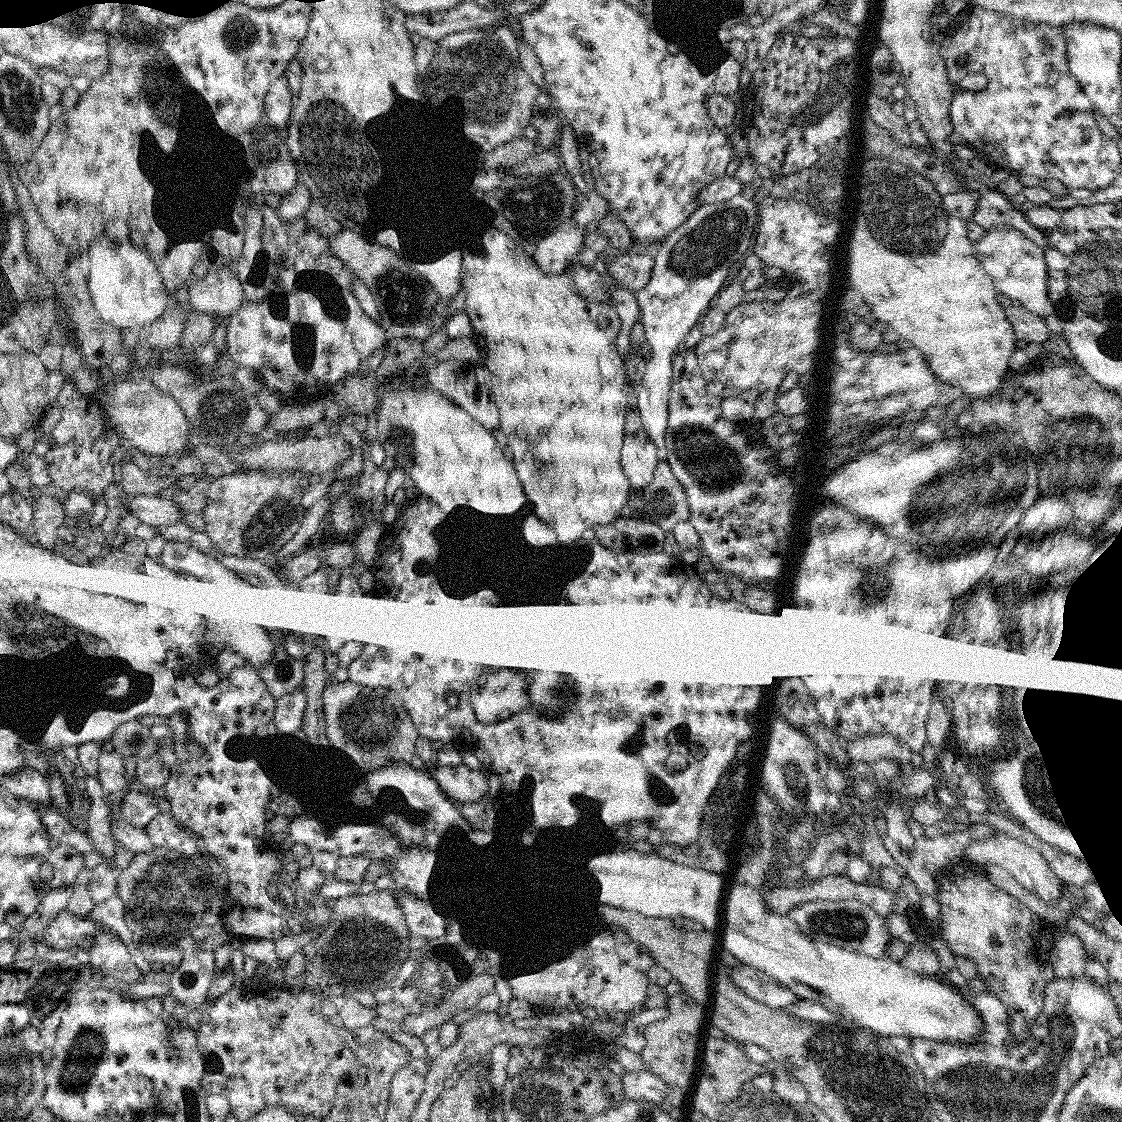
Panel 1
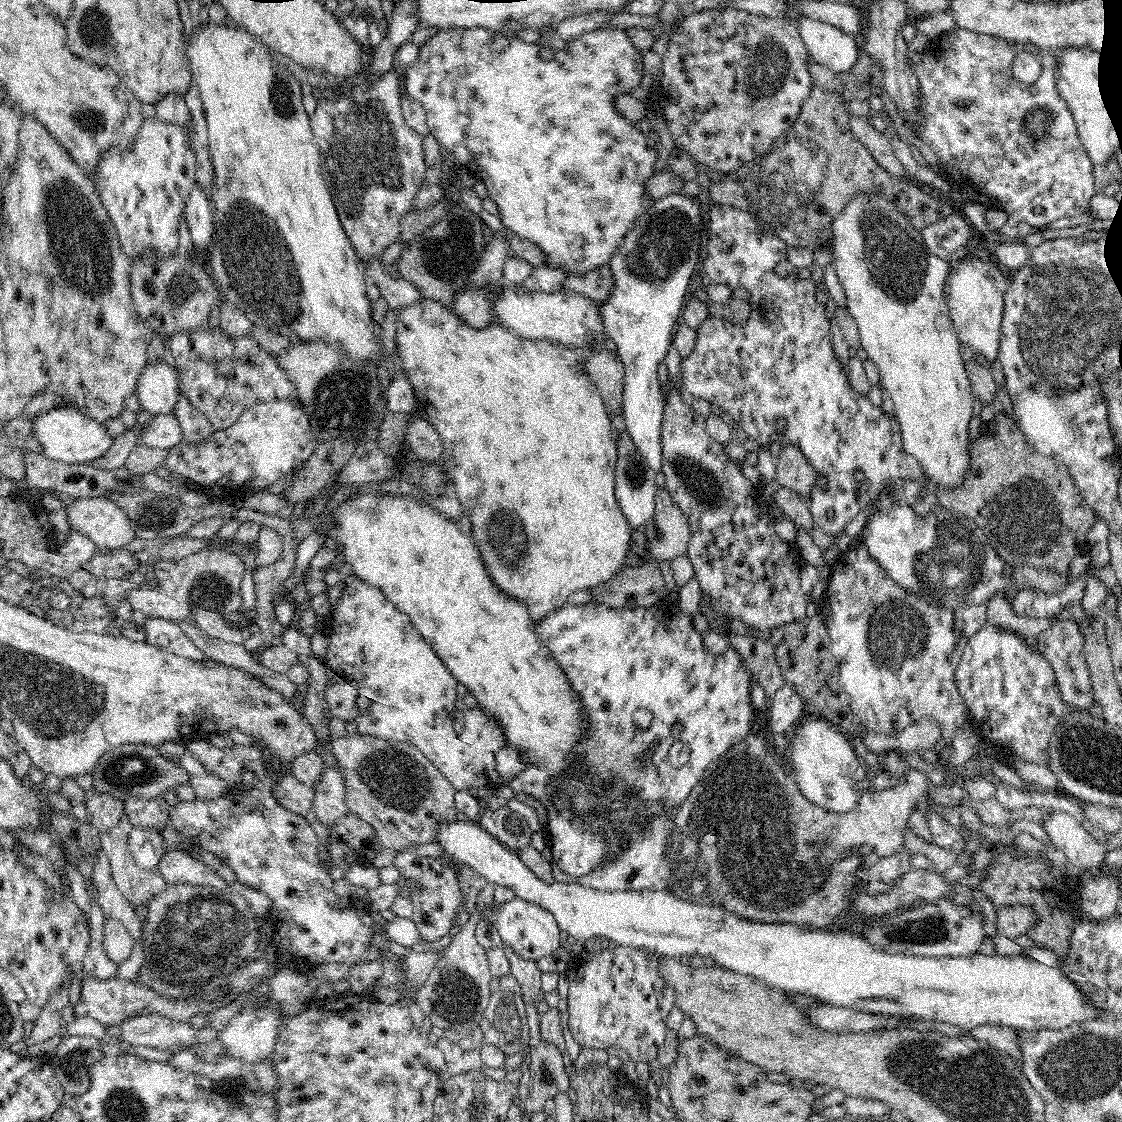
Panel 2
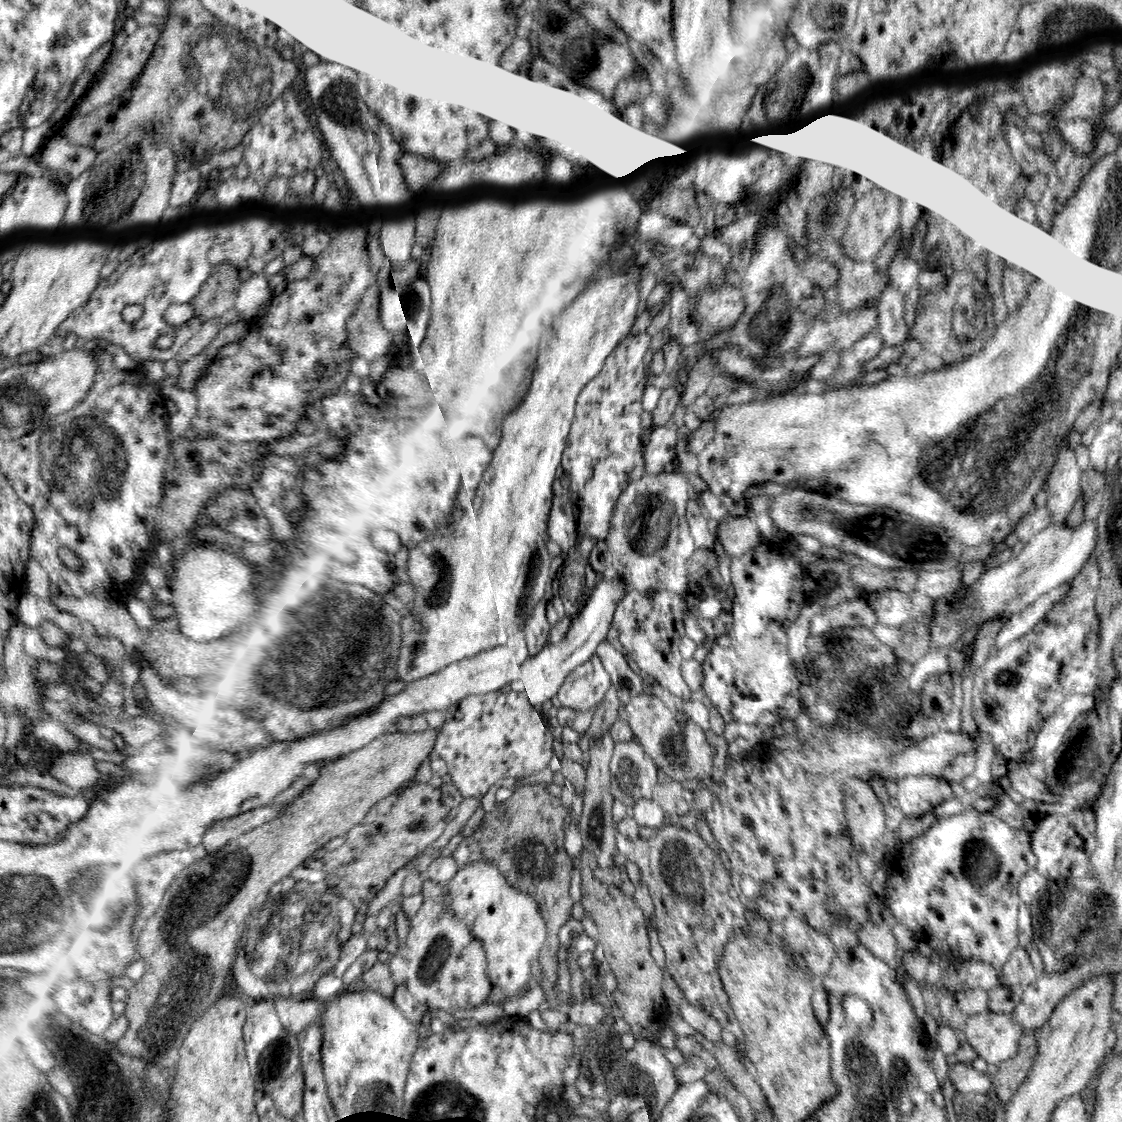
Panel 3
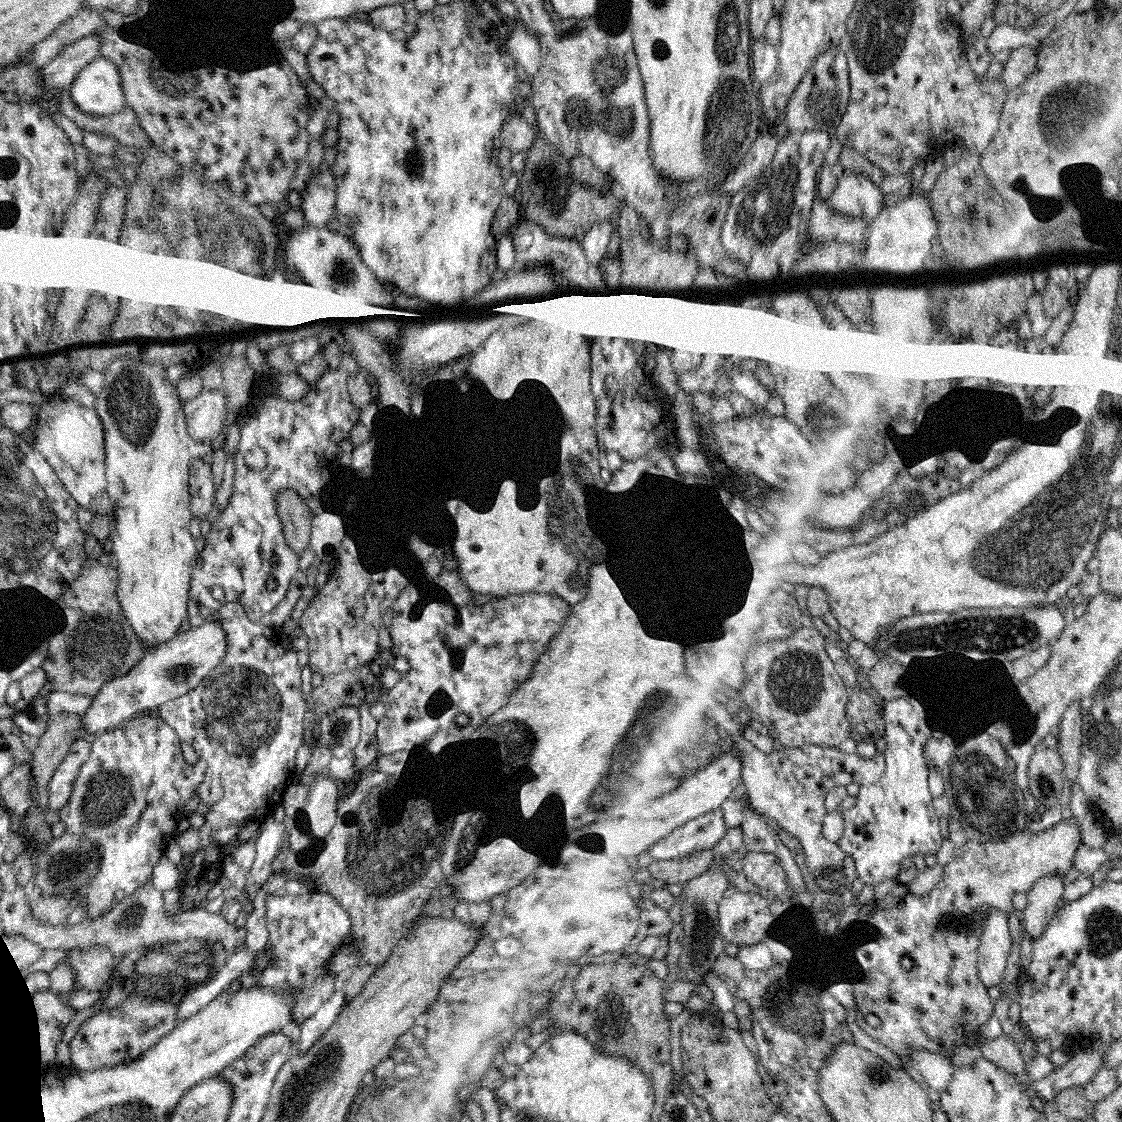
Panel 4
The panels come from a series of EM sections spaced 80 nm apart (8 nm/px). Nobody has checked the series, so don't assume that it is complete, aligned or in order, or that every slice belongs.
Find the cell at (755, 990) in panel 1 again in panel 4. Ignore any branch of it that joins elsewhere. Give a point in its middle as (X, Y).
(320, 1021)

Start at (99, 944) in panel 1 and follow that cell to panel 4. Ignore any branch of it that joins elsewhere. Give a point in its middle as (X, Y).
(1041, 898)

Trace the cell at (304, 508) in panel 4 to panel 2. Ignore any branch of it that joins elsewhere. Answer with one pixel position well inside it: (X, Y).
(792, 470)

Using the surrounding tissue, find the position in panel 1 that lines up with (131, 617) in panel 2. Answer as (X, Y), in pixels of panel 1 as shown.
(147, 532)

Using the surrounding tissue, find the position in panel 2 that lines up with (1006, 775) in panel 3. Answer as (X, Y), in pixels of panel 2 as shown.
(65, 1023)

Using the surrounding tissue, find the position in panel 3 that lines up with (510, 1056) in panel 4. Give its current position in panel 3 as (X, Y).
(431, 866)

